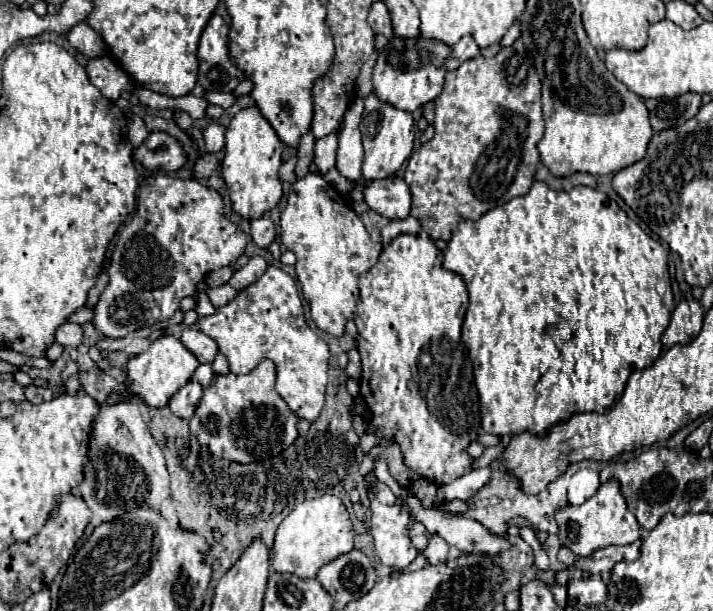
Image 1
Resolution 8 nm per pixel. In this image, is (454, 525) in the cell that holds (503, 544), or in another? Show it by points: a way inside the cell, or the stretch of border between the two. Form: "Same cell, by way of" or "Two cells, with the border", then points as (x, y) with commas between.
Same cell, by way of (478, 536)

